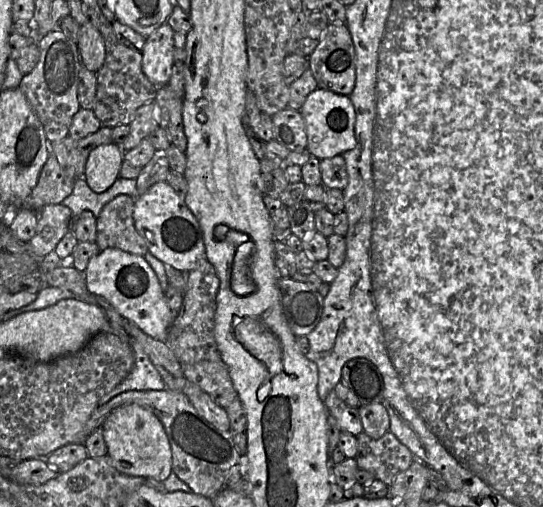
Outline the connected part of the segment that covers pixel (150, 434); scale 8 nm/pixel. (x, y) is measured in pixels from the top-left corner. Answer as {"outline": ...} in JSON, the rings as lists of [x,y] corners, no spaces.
{"outline":[[[137,404],[114,408],[102,424],[107,454],[119,472],[163,482],[172,472],[172,452],[163,424],[150,410]]]}

